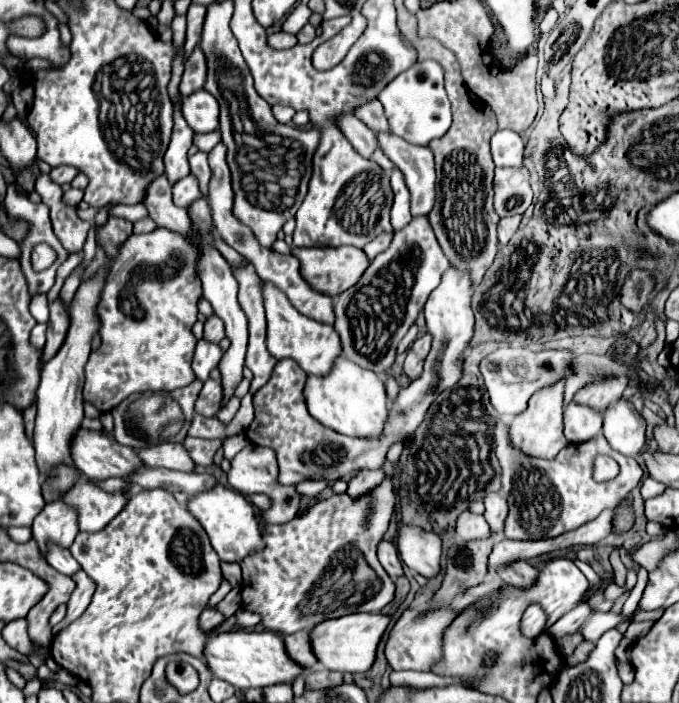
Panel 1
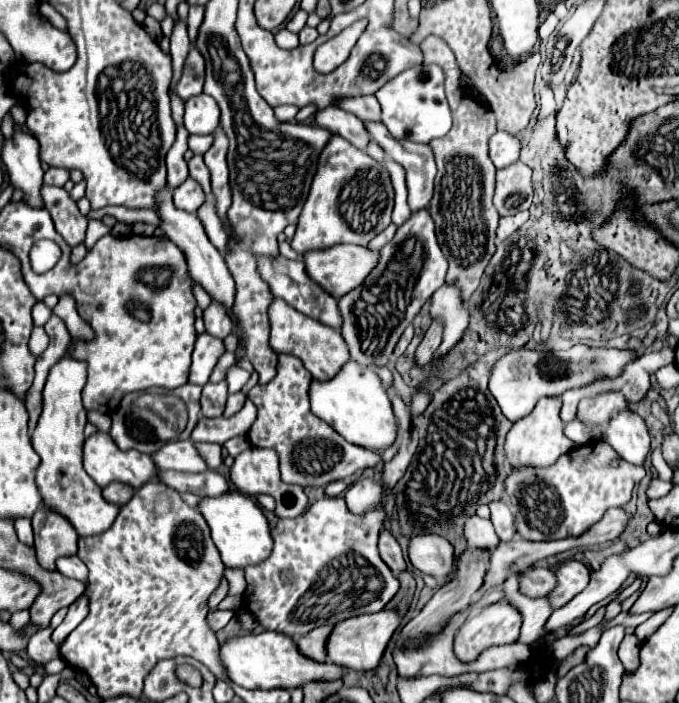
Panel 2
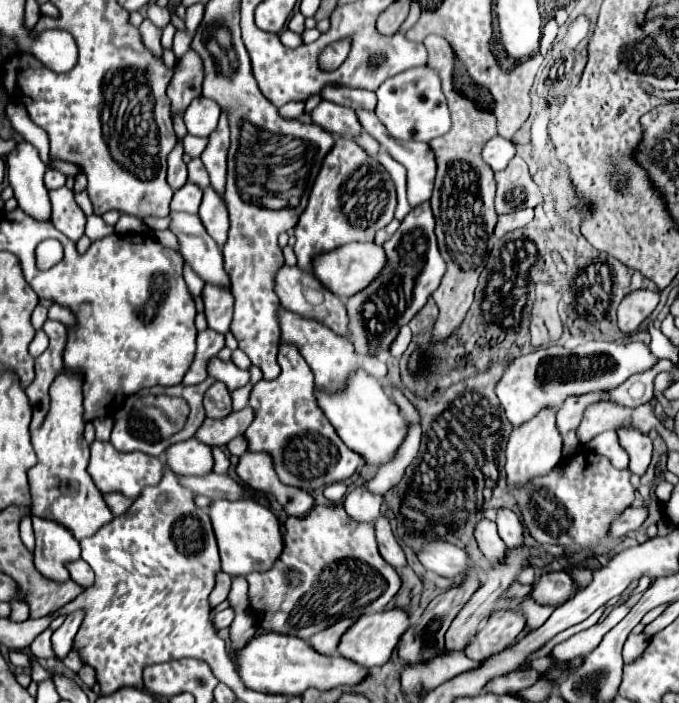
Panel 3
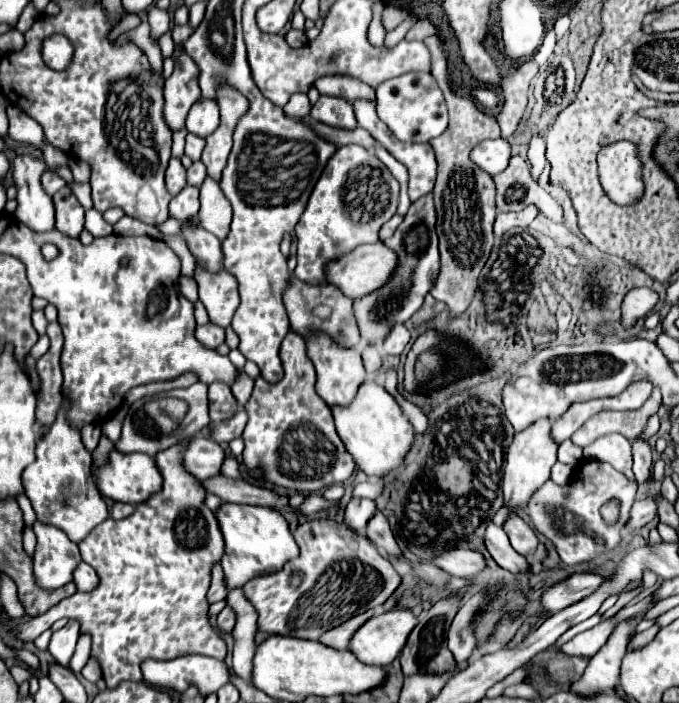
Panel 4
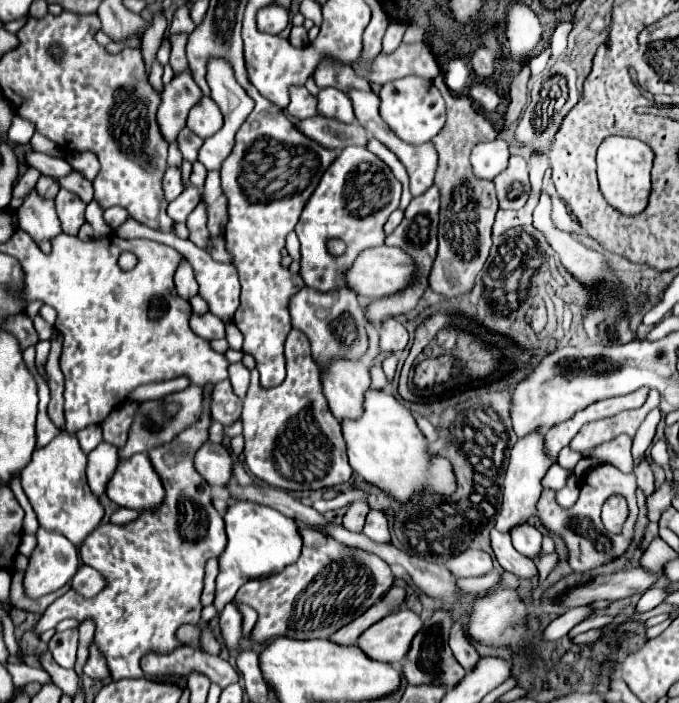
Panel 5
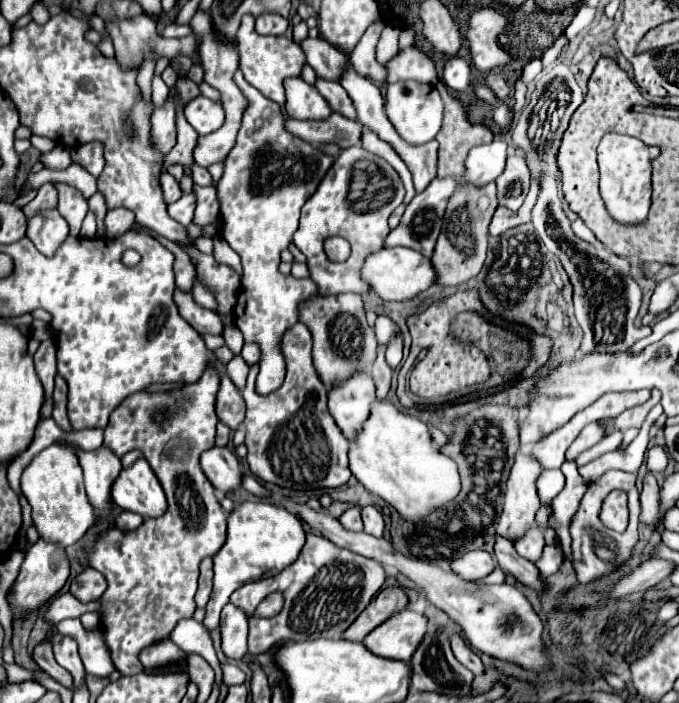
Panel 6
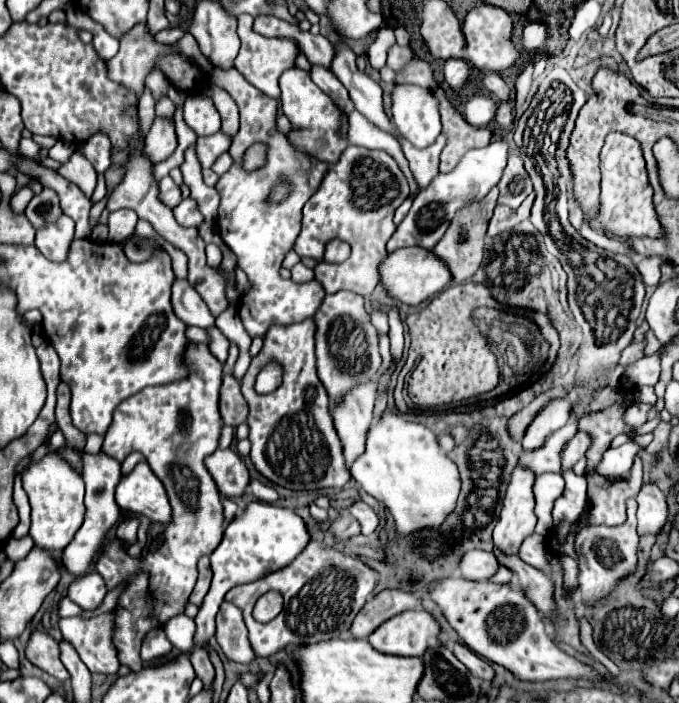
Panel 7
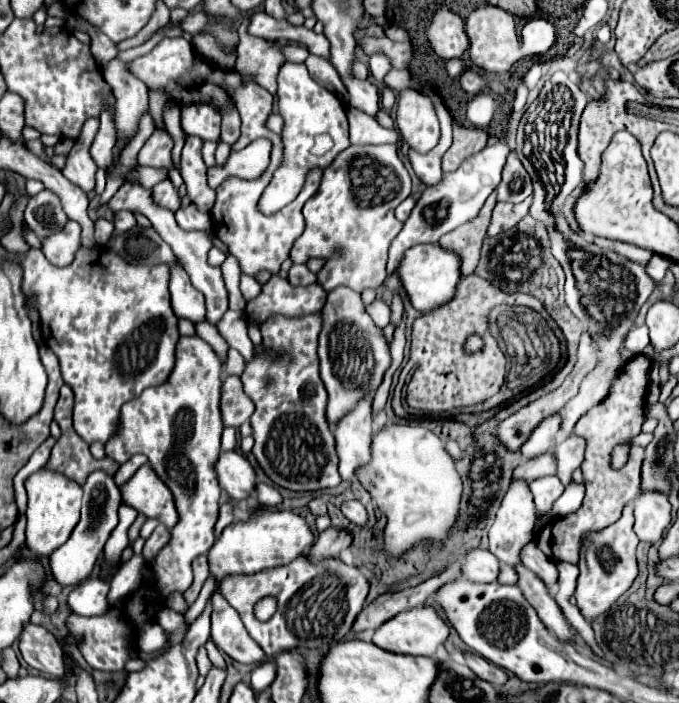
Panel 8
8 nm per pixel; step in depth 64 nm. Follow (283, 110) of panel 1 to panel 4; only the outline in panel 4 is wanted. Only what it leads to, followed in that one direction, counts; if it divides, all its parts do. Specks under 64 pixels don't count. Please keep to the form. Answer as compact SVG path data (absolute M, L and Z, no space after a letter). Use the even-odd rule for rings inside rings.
M294 94L284 106L284 114L290 118L306 118L310 114L310 102L306 94Z

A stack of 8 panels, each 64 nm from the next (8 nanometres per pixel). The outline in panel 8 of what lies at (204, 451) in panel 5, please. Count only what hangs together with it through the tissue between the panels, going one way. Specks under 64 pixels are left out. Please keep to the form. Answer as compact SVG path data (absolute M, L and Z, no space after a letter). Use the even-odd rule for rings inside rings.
M220 452L216 464L214 464L218 484L222 482L222 490L232 500L242 500L254 492L256 486L256 474L246 456L234 452Z

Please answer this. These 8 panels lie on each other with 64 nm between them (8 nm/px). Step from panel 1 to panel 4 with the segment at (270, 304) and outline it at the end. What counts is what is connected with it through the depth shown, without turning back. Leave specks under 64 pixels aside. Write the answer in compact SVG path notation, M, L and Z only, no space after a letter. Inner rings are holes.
M310 332L308 338L304 338L304 342L306 342L306 354L316 368L316 378L318 378L316 392L322 396L322 400L328 406L350 402L350 398L354 398L354 390L366 380L366 370L362 364L360 350L340 346L324 332Z

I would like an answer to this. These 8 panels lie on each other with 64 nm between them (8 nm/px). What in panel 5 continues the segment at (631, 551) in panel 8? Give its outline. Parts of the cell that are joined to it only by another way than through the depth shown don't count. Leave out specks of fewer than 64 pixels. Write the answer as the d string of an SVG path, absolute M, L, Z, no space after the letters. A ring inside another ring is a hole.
M602 464L580 478L580 496L572 508L562 508L556 502L554 490L548 490L548 488L542 490L542 496L536 504L536 516L540 518L542 526L548 532L558 534L566 542L568 564L572 570L584 570L584 572L594 570L594 568L622 556L628 550L628 546L632 544L632 528L634 528L634 522L638 520L636 490L638 490L638 486L636 486L634 474L622 474L618 468L614 468L610 464ZM612 494L622 494L628 502L628 518L626 518L620 534L610 534L604 528L604 524L600 522L600 508L606 502L606 498L610 498Z

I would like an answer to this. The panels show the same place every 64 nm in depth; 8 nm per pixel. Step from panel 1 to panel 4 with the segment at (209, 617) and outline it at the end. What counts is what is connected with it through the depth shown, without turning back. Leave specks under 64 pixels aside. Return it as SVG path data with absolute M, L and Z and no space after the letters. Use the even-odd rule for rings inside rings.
M226 606L226 608L218 614L218 628L220 628L222 632L230 634L230 630L234 628L234 618L236 618L234 610L230 610L230 606Z

